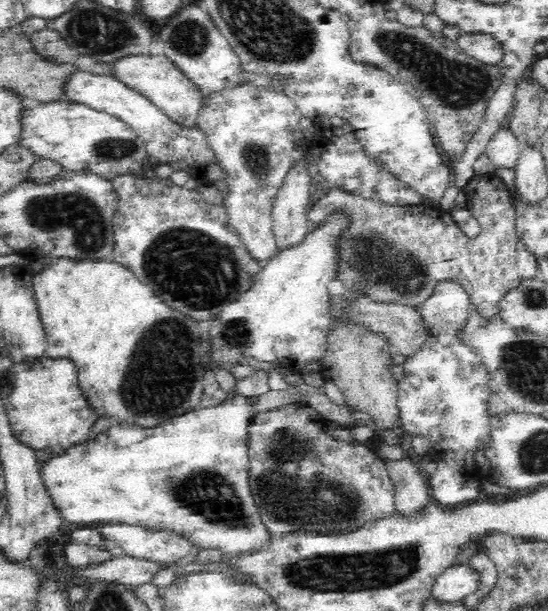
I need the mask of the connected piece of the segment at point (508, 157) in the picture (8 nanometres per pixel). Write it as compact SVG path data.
M509 129L499 130L487 143L484 155L495 168L514 168L520 157L522 144Z

